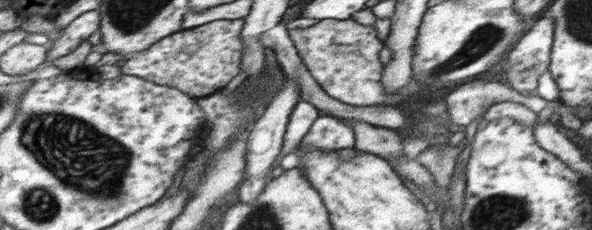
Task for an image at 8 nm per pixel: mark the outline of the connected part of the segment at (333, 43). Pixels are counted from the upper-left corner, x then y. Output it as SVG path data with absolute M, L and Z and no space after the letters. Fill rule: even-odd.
M325 18L314 26L288 31L300 58L307 66L316 82L336 100L351 106L370 106L378 103L396 104L403 102L405 96L387 96L383 94L380 82L384 65L378 53L385 43L377 38L374 26L348 20Z

